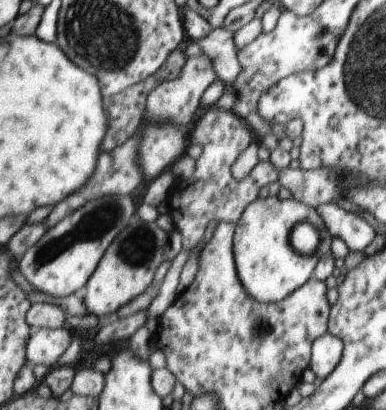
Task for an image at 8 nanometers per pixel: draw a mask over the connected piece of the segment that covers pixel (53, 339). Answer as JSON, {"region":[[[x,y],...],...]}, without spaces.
{"region":[[[64,327],[33,330],[27,344],[28,363],[32,366],[42,364],[48,369],[56,367],[70,344],[72,332],[68,332]]]}

